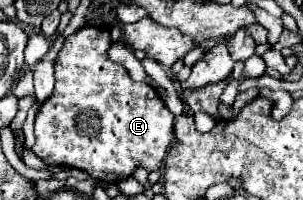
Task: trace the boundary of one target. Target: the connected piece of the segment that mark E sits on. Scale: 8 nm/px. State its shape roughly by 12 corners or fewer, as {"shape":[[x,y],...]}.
{"shape":[[69,35],[33,153],[103,183],[159,169],[175,115]]}

